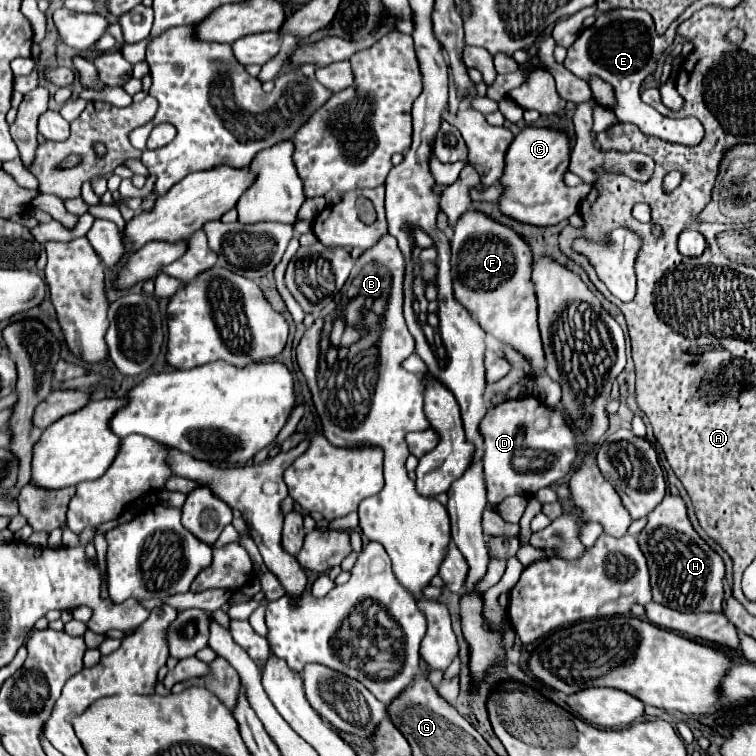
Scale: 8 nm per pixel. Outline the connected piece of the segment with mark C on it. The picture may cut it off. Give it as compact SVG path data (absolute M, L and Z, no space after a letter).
M524 127L508 149L502 177L506 191L500 199L500 211L516 221L540 227L556 225L576 213L592 185L583 183L577 187L568 187L564 183L564 173L570 165L570 153L572 141L568 131L552 127Z

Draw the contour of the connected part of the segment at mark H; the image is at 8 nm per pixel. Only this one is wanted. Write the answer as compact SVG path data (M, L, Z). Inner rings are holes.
M666 495L664 501L660 503L660 507L656 507L650 515L648 515L648 525L644 527L644 531L638 537L640 541L640 549L644 551L646 559L648 559L648 567L650 567L650 583L652 583L652 597L656 603L660 605L668 605L670 609L680 609L680 611L720 611L722 609L722 601L724 601L724 559L694 531L688 513L686 513L686 505L680 497L674 495Z

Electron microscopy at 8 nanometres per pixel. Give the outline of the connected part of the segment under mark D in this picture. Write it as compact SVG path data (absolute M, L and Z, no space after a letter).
M524 395L520 399L510 399L492 407L484 421L480 423L480 431L484 433L484 473L486 473L486 489L488 489L488 503L498 507L510 495L532 495L542 487L554 485L566 479L578 461L578 437L568 423L566 415L560 409L548 409L536 397Z

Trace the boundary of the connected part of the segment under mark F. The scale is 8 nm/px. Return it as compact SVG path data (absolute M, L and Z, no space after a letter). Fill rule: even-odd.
M466 211L456 225L452 227L452 237L450 237L450 249L452 249L452 283L454 283L454 297L458 303L462 303L480 323L480 327L492 335L494 339L512 345L514 349L520 349L532 365L536 365L534 377L540 377L544 373L544 353L542 353L542 341L540 341L540 331L538 331L538 303L536 303L536 293L532 285L532 249L526 243L526 239L516 233L514 229L494 221L482 211Z

